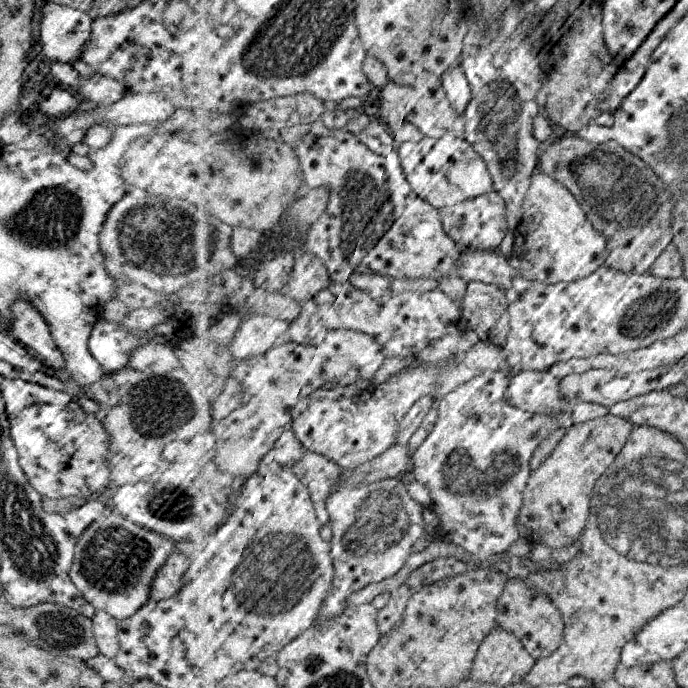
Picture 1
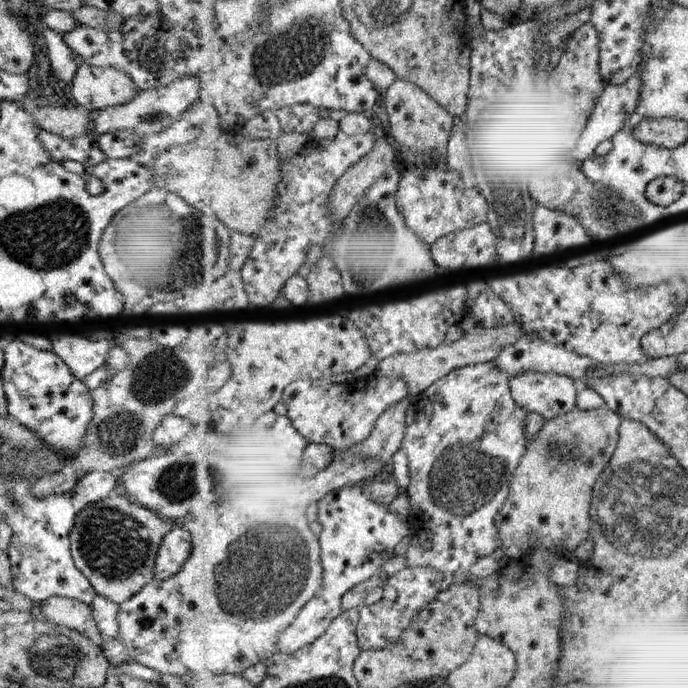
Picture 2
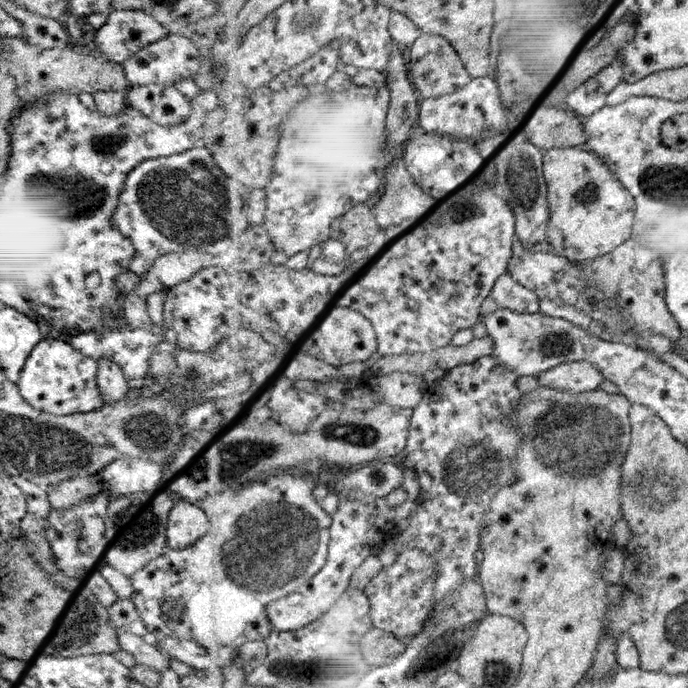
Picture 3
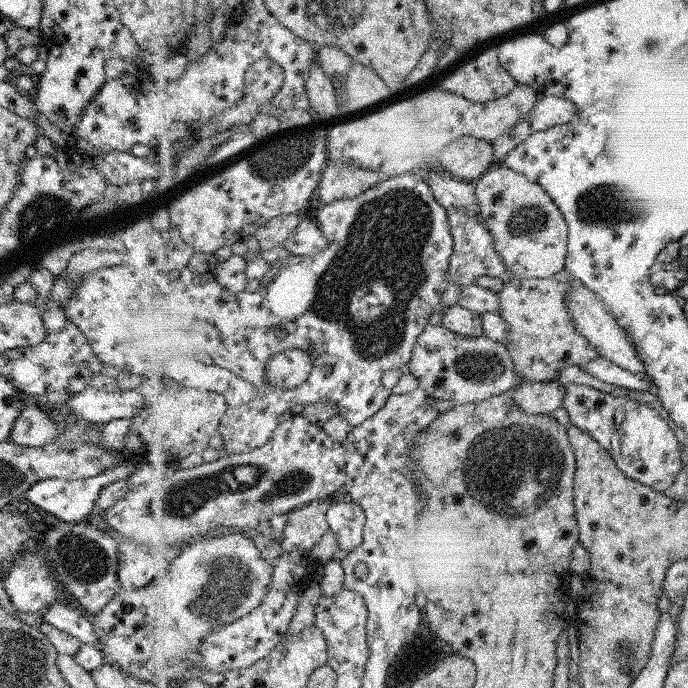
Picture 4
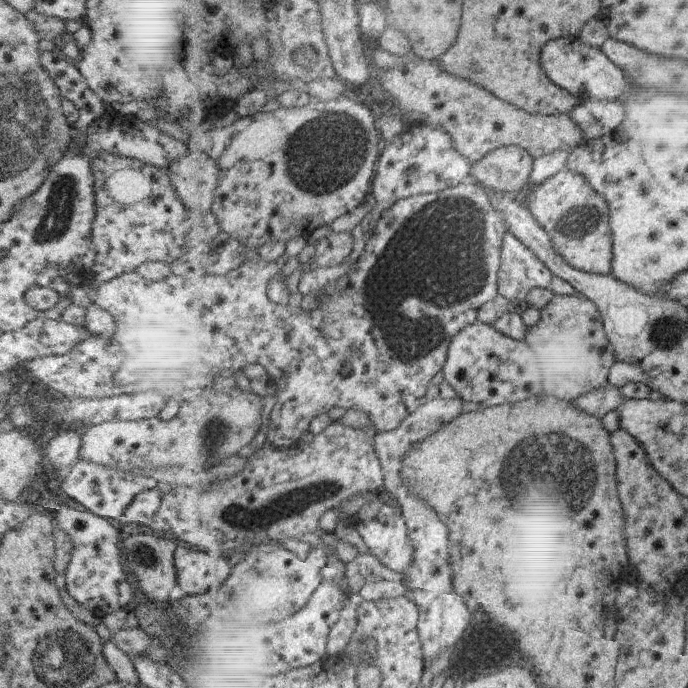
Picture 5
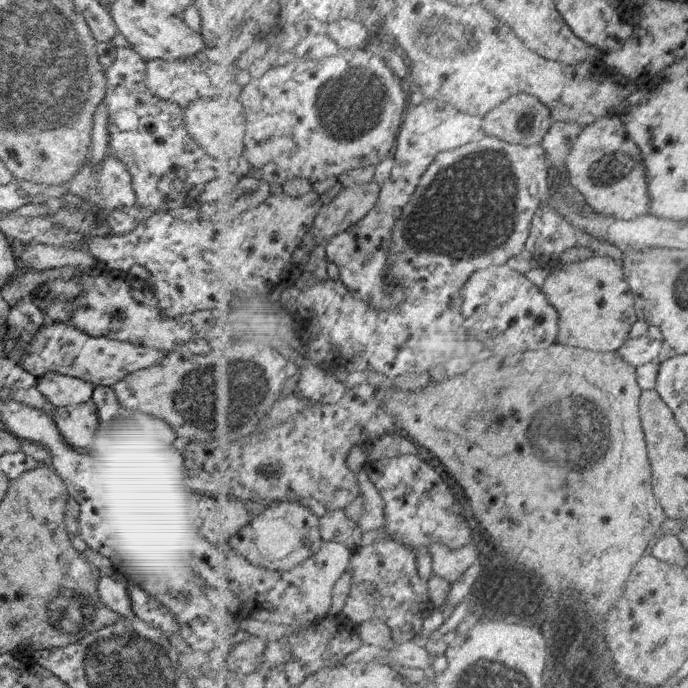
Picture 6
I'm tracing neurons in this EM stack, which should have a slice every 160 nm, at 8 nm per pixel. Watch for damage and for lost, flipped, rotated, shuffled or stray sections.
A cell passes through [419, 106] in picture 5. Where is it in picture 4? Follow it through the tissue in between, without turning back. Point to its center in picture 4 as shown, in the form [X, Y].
[444, 116]

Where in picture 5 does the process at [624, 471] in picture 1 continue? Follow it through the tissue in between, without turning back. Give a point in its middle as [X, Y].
[667, 534]

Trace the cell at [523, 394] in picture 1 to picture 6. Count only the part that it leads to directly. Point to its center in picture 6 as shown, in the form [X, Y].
[638, 352]

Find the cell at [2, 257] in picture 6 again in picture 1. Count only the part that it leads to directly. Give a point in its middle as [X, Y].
[35, 548]

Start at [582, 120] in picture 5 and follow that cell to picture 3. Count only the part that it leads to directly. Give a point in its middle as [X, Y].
[679, 84]

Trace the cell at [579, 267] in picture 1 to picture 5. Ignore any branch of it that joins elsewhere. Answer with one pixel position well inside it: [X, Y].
[579, 219]

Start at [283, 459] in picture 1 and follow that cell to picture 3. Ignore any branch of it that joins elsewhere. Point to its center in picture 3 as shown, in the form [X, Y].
[294, 409]

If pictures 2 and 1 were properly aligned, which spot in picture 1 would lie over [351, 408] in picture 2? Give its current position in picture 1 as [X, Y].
[358, 421]

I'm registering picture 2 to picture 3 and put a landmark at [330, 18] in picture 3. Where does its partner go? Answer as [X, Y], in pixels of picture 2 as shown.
[305, 57]

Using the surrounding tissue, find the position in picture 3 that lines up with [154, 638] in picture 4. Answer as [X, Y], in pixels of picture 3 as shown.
[206, 597]

